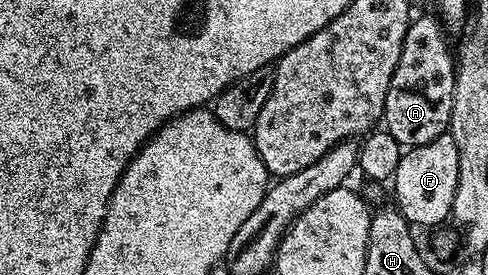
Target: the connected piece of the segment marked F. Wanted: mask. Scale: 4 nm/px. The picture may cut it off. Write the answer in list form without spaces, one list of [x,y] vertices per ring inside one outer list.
[[[446,132],[431,140],[431,144],[410,146],[399,160],[398,168],[391,179],[397,193],[396,209],[400,210],[414,227],[437,226],[453,212],[455,184],[459,180],[459,148]]]

